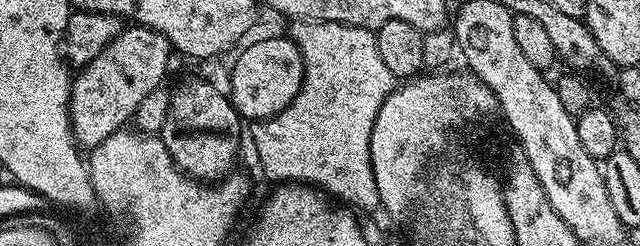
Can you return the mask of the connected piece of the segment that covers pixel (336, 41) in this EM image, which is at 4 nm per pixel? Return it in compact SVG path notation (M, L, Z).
M298 20L290 25L287 32L301 51L305 77L294 100L283 111L252 125L257 160L273 182L308 184L354 209L376 209L381 199L371 166L371 130L375 126L379 106L383 106L395 87L395 77L379 55L377 37L368 28L325 20Z

